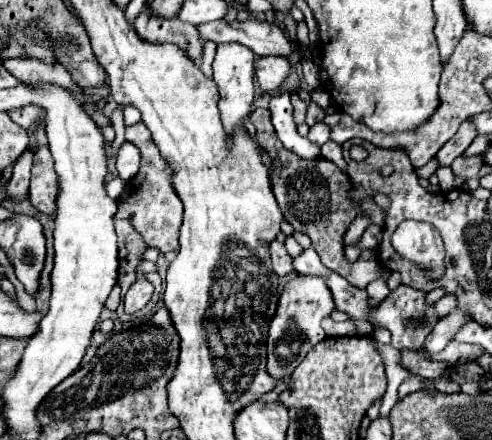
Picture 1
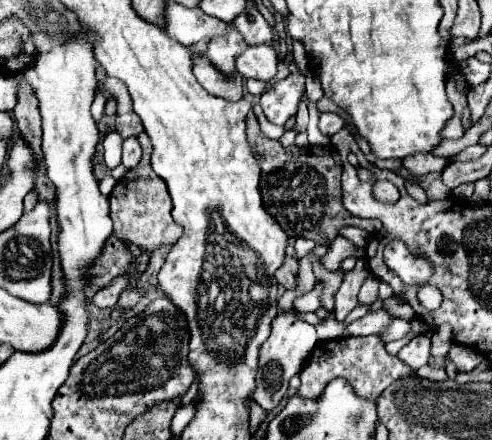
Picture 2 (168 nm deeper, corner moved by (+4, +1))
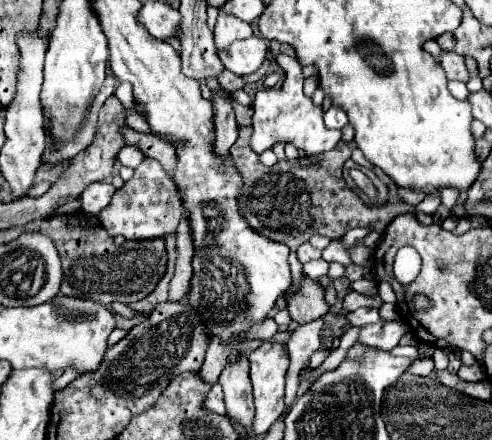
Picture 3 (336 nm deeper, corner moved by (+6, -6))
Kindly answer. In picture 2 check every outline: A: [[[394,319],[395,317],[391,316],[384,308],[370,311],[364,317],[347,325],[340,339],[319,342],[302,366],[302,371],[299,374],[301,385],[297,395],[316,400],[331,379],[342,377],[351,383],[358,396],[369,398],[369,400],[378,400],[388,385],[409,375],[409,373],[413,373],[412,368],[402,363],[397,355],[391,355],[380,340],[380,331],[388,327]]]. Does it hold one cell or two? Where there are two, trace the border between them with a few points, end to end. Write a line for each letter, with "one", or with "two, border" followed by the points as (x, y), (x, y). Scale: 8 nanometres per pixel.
A: two, border (378, 334), (359, 336), (341, 337)

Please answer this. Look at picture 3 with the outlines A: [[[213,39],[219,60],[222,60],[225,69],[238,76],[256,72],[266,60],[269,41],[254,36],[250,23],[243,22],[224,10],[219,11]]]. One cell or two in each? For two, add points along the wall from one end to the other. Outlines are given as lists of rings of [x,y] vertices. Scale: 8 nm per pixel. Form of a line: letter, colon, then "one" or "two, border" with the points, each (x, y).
A: two, border (252, 35), (234, 40), (226, 47), (218, 50)

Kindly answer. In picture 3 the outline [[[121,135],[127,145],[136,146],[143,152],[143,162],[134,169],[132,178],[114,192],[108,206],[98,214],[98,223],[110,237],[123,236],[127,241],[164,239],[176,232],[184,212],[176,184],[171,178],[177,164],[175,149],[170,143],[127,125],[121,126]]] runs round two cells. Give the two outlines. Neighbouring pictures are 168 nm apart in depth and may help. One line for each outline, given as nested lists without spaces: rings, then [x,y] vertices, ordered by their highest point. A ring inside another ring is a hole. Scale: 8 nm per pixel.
[[[121,126],[122,138],[129,146],[136,146],[143,152],[145,157],[155,158],[160,162],[164,171],[172,177],[174,167],[177,164],[177,157],[173,145],[166,143],[151,134],[145,134],[130,128],[130,126]]]
[[[143,157],[138,168],[124,186],[114,192],[110,203],[98,214],[98,223],[110,237],[123,236],[127,241],[164,239],[176,232],[183,217],[183,204],[170,175],[155,158]]]

